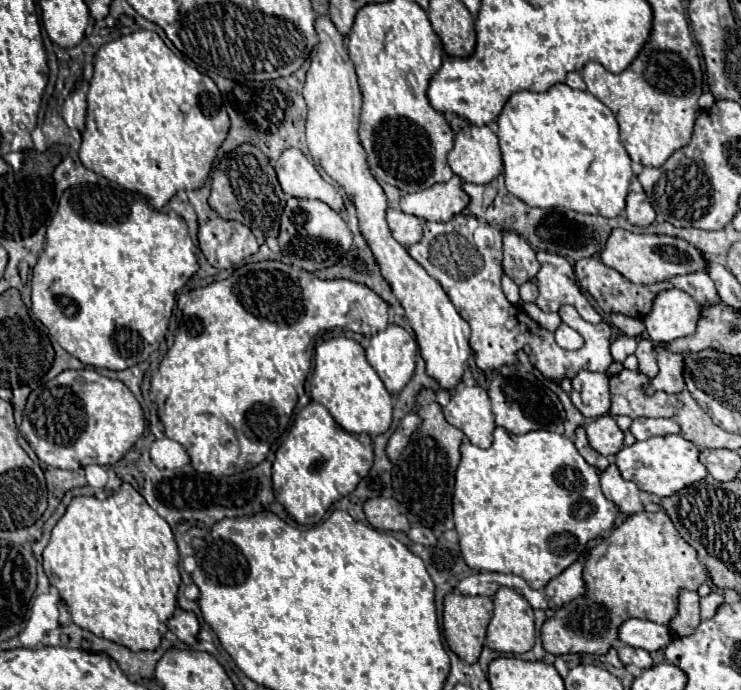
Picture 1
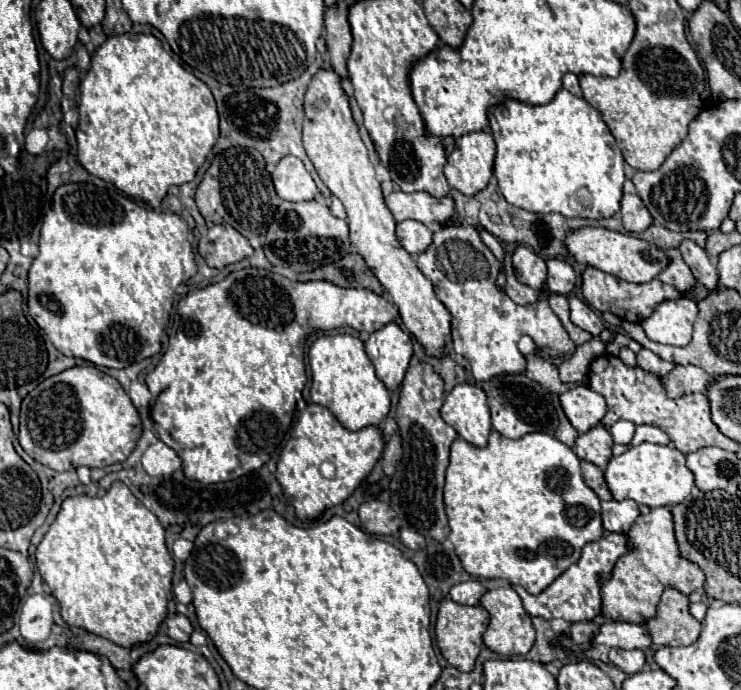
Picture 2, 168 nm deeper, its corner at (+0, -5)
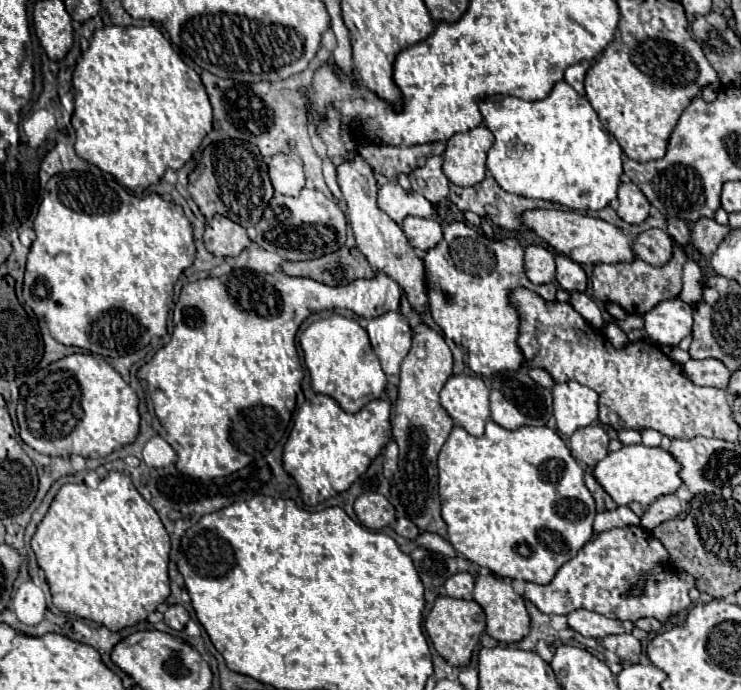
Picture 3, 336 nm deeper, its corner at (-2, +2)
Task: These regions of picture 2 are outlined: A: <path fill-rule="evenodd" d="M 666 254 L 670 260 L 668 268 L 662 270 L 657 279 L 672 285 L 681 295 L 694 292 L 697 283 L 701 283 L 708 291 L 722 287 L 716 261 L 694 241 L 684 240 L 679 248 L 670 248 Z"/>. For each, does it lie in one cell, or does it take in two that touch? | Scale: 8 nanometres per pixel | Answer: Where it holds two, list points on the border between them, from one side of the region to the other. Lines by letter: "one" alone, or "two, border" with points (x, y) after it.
A: two, border (679, 248), (678, 252), (681, 258), (691, 270), (697, 282)

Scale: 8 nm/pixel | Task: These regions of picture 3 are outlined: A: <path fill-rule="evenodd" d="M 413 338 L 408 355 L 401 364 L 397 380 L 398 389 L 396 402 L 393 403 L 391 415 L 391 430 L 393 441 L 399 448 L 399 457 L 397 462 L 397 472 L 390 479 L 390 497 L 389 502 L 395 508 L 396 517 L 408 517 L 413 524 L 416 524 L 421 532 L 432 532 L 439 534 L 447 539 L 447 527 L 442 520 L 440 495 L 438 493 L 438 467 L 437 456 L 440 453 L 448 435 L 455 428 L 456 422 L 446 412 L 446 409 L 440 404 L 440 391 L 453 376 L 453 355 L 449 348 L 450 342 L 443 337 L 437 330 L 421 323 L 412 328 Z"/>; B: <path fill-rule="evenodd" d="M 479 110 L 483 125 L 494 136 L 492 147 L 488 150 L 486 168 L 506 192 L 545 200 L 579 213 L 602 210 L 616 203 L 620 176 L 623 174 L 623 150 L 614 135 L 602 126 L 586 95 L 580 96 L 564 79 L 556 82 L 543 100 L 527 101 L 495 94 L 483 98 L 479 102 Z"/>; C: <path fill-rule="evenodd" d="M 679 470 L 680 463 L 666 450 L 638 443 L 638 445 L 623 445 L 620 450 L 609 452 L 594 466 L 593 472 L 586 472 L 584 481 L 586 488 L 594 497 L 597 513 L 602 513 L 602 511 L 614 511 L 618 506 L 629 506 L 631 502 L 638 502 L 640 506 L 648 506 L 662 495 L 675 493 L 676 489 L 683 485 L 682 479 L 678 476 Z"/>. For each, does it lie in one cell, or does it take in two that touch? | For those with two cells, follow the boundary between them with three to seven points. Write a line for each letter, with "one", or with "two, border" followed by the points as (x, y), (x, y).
A: one
B: one
C: two, border (591, 473), (597, 483), (618, 505)

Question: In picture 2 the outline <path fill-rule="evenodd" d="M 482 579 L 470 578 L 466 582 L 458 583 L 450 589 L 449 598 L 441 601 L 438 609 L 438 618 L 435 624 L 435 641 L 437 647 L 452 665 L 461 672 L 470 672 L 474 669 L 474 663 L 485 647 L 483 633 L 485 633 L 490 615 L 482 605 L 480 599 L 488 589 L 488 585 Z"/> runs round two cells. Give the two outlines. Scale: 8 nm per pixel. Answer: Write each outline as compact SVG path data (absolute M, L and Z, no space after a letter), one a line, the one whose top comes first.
M470 578L466 582L458 583L450 589L449 599L462 605L478 605L482 595L488 589L488 585L484 586L482 583L486 584L482 579L477 578Z
M446 598L441 601L438 609L438 618L435 624L435 641L437 647L452 665L461 672L470 672L474 669L474 663L480 655L480 651L485 647L483 643L483 633L485 633L490 615L482 605L462 605L452 599Z

